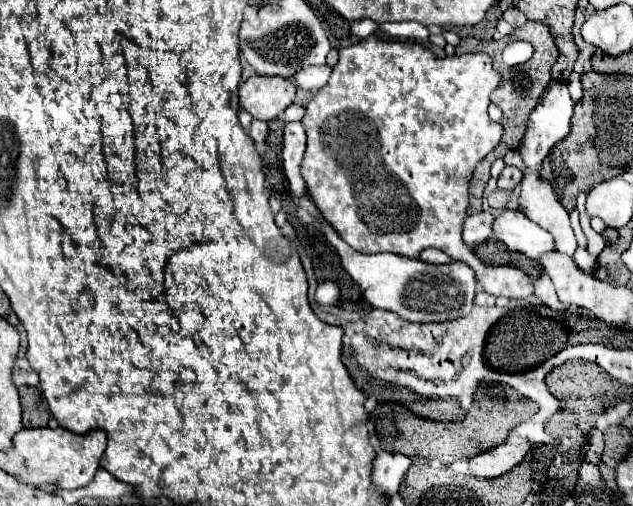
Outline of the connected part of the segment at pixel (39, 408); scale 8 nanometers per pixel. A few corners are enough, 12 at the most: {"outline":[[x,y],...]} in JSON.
{"outline":[[20,386],[26,428],[48,424],[48,406],[34,386]]}

